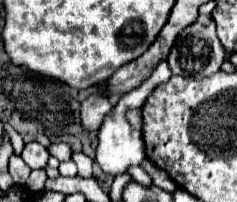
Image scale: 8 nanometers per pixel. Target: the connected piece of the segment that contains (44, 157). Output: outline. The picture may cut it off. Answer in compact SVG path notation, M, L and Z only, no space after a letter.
M28 142L22 150L22 158L30 168L44 168L48 164L48 150L38 142Z

